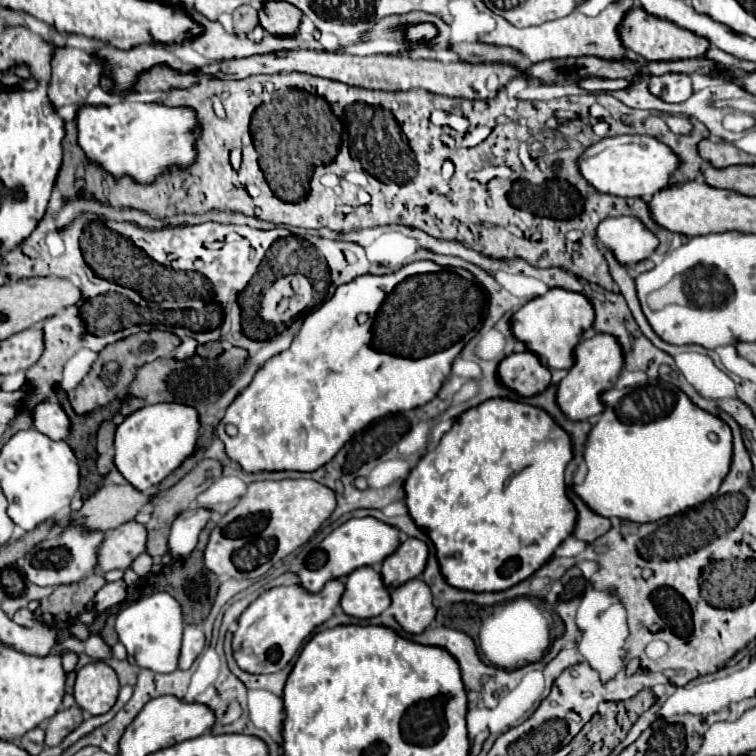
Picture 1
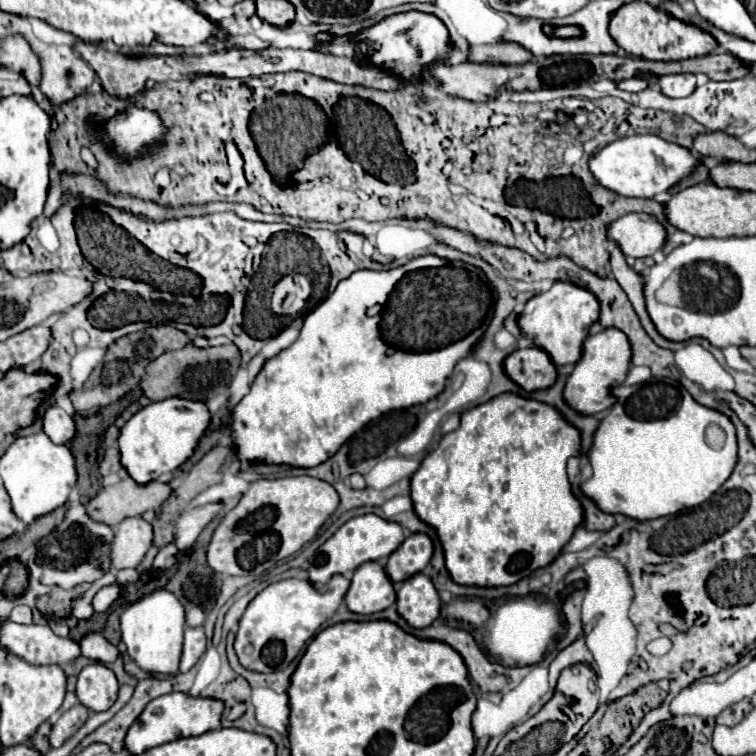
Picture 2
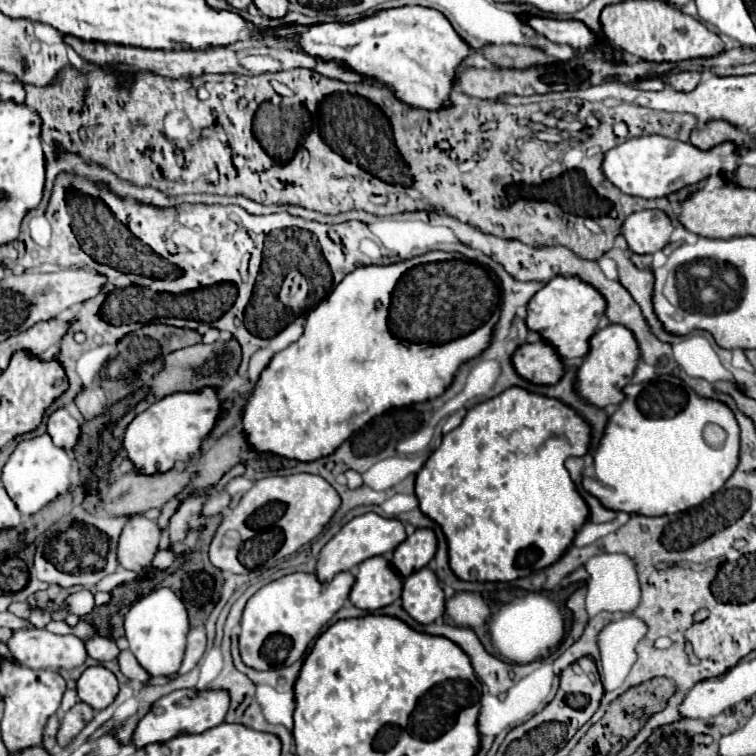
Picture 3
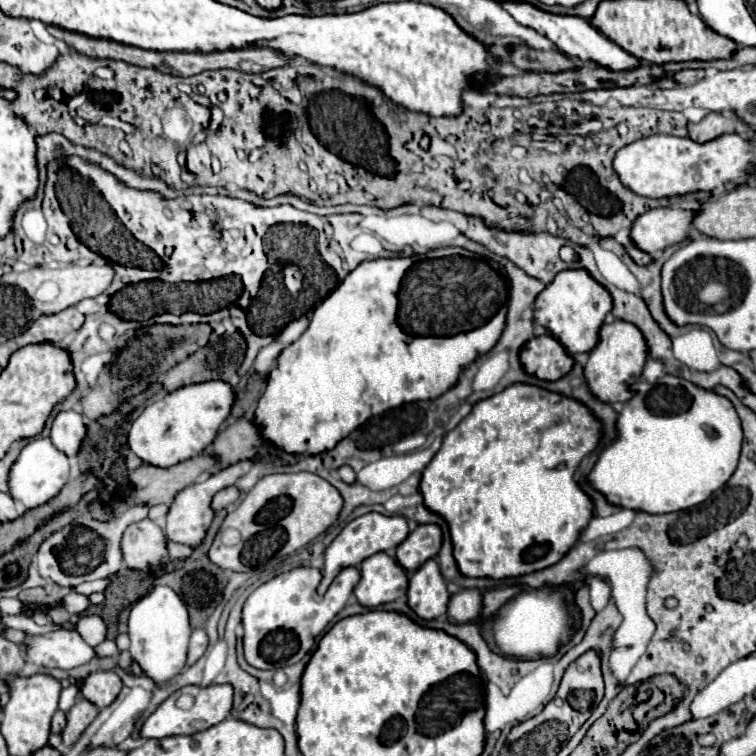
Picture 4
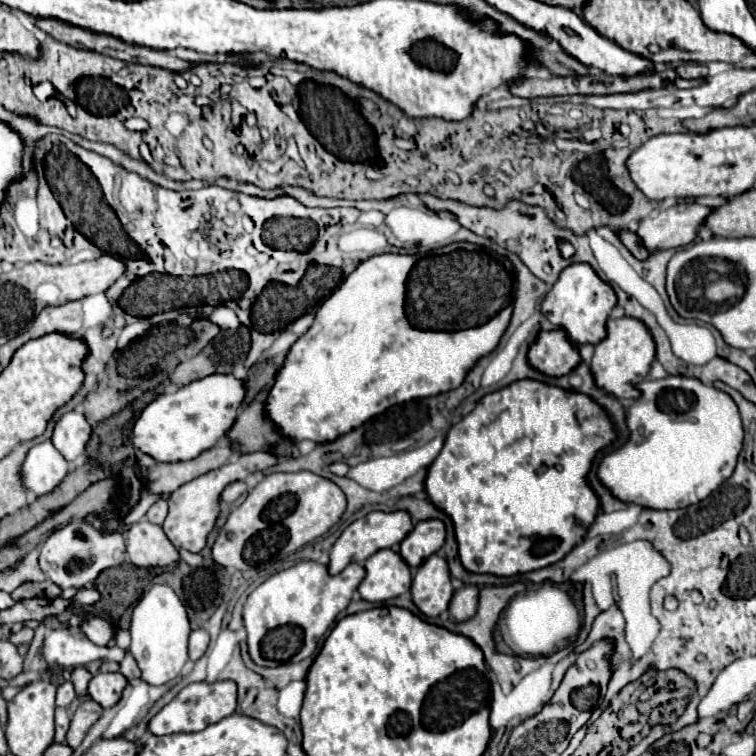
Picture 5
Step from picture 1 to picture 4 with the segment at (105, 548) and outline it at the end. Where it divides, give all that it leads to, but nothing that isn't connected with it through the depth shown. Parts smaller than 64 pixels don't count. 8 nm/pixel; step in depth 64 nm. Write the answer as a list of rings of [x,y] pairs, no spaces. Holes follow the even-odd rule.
[[[148,518],[126,528],[122,538],[122,554],[126,566],[132,570],[148,570],[170,562],[166,536],[162,528]]]

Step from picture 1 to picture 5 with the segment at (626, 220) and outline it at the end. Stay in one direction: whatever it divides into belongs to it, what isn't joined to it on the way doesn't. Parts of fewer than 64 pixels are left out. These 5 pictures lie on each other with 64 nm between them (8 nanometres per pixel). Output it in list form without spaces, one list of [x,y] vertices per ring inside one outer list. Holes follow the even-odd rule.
[[[680,202],[672,208],[660,210],[656,218],[642,220],[636,234],[644,240],[644,246],[648,250],[688,246],[690,242],[694,242],[694,238],[698,236],[698,228],[712,212],[714,208],[710,206]]]

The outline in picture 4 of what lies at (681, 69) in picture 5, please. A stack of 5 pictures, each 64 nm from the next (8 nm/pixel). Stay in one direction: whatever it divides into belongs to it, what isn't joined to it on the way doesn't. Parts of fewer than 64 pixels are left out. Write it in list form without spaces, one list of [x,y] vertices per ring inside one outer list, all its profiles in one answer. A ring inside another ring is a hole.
[[[702,68],[700,70],[680,70],[674,78],[680,84],[694,84],[694,82],[698,82],[698,80],[704,78],[704,70]]]

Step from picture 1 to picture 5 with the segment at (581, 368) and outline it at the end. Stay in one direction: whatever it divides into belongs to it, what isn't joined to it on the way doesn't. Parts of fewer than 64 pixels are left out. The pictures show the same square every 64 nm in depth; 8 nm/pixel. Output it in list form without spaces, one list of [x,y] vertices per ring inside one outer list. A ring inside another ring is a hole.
[[[624,316],[624,318],[610,318],[608,320],[608,336],[596,344],[594,358],[592,358],[592,374],[596,378],[596,384],[610,392],[616,398],[638,398],[640,390],[636,384],[640,384],[656,358],[656,344],[652,334],[648,332],[646,324],[638,318]]]

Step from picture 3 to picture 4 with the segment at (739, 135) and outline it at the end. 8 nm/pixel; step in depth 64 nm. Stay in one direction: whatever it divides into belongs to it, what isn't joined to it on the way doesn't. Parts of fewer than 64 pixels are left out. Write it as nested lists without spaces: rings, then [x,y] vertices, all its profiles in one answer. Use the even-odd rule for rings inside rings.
[[[712,112],[698,124],[688,122],[688,132],[692,140],[704,142],[704,140],[714,140],[724,132],[740,132],[744,136],[748,132],[748,124],[744,124],[736,116],[724,116],[724,114]]]

